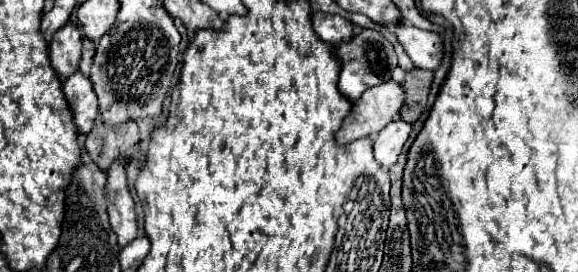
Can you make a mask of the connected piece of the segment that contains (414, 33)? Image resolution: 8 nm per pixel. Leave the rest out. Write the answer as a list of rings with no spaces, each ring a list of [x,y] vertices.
[[[407,23],[395,25],[395,35],[405,47],[407,55],[419,69],[435,71],[443,61],[443,39],[437,33],[429,33]]]

